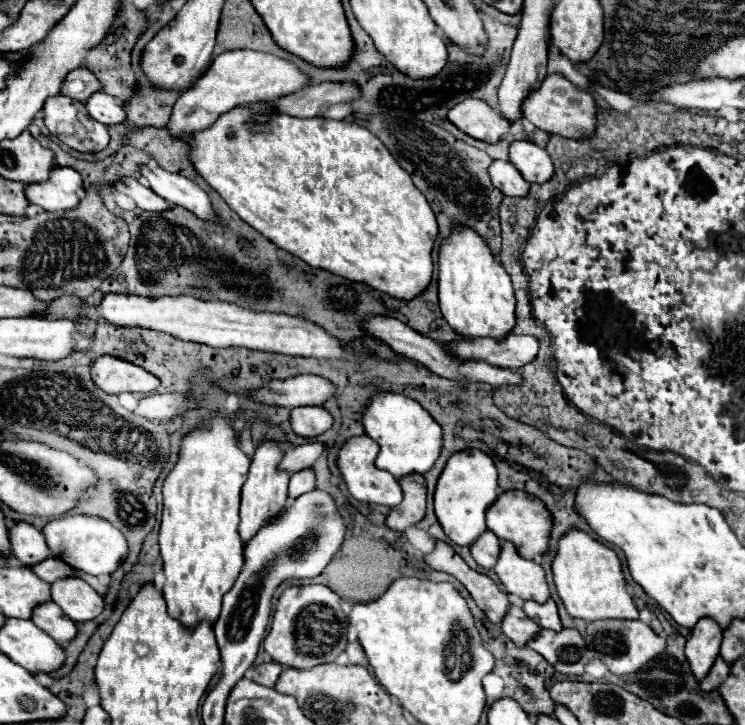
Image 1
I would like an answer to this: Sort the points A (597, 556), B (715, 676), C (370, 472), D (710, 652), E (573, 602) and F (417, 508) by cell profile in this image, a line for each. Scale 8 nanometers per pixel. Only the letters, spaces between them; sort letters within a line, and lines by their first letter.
A E
B
C
D
F

